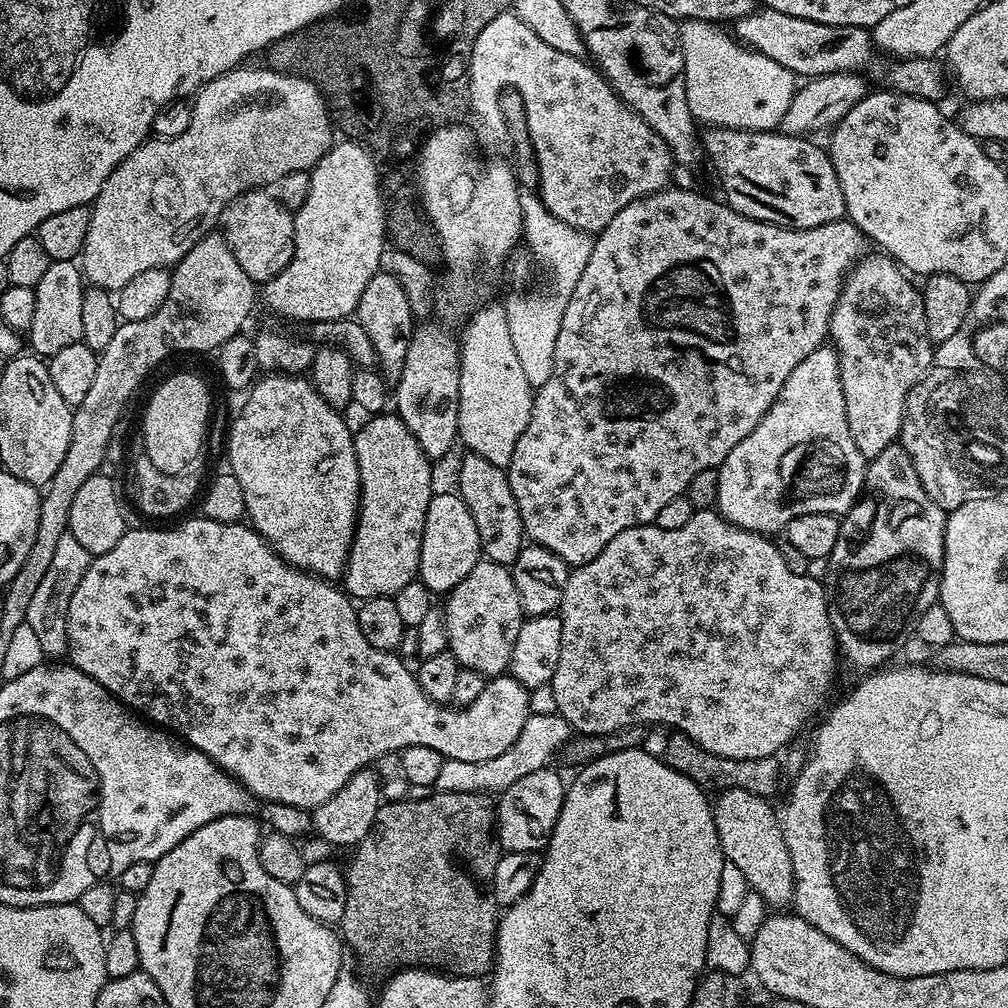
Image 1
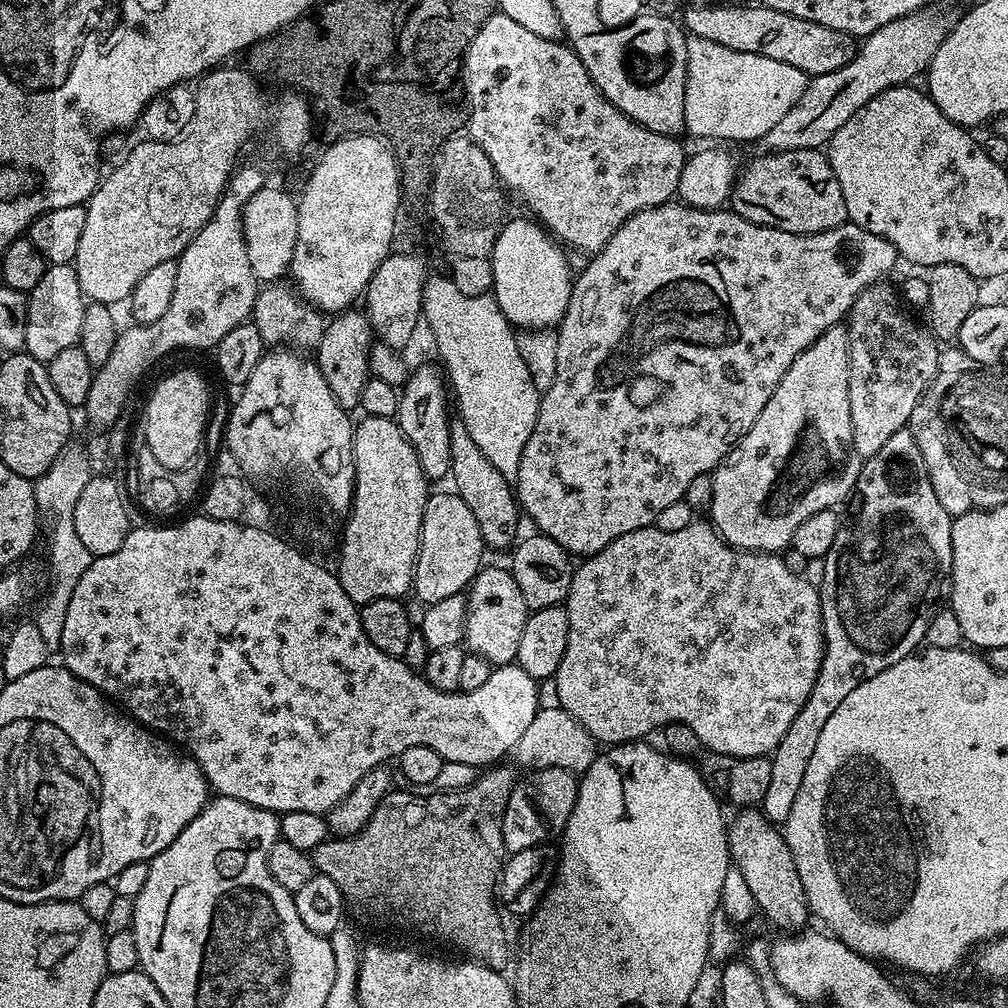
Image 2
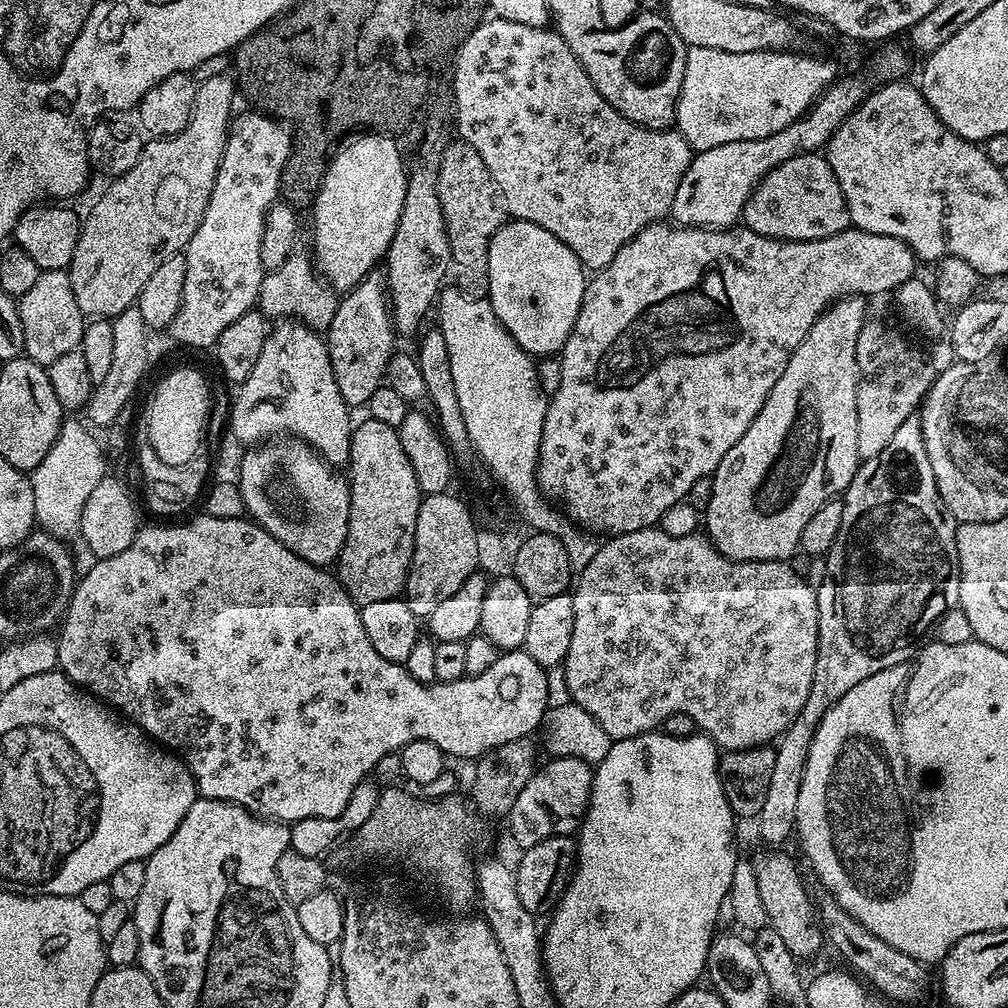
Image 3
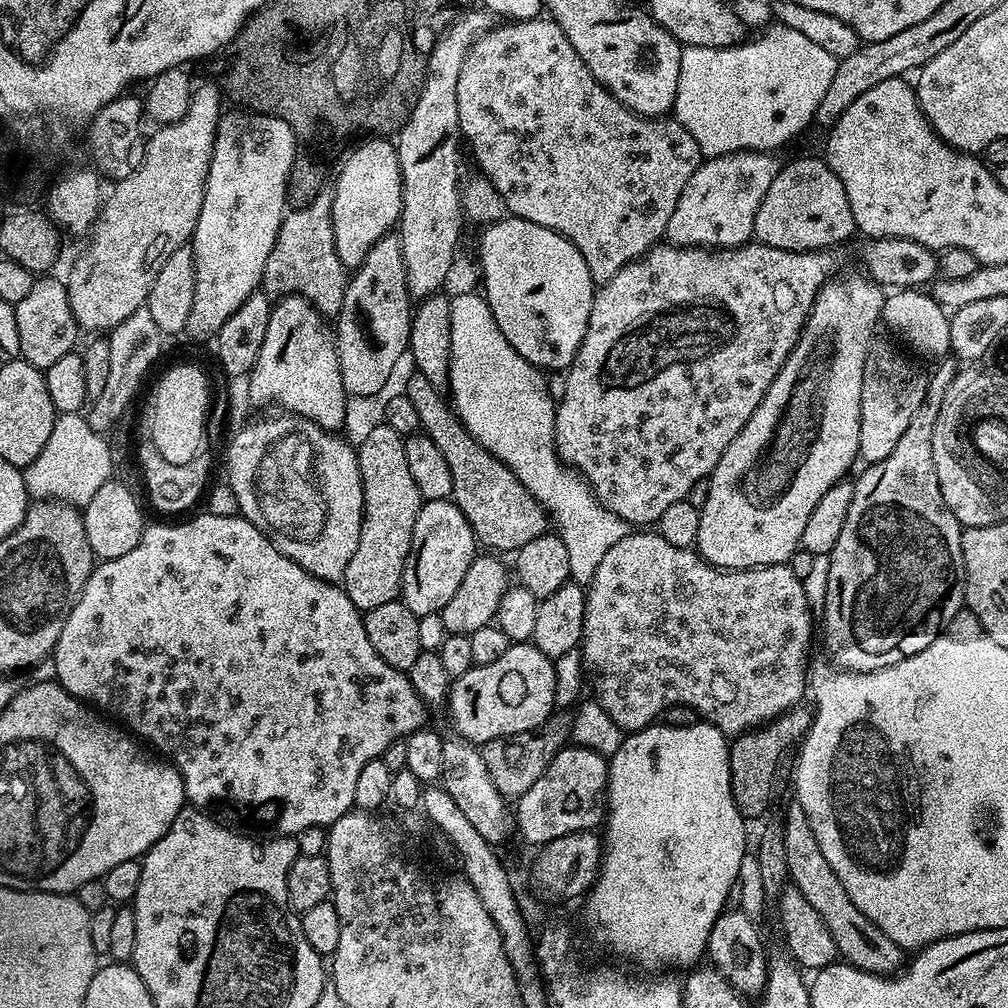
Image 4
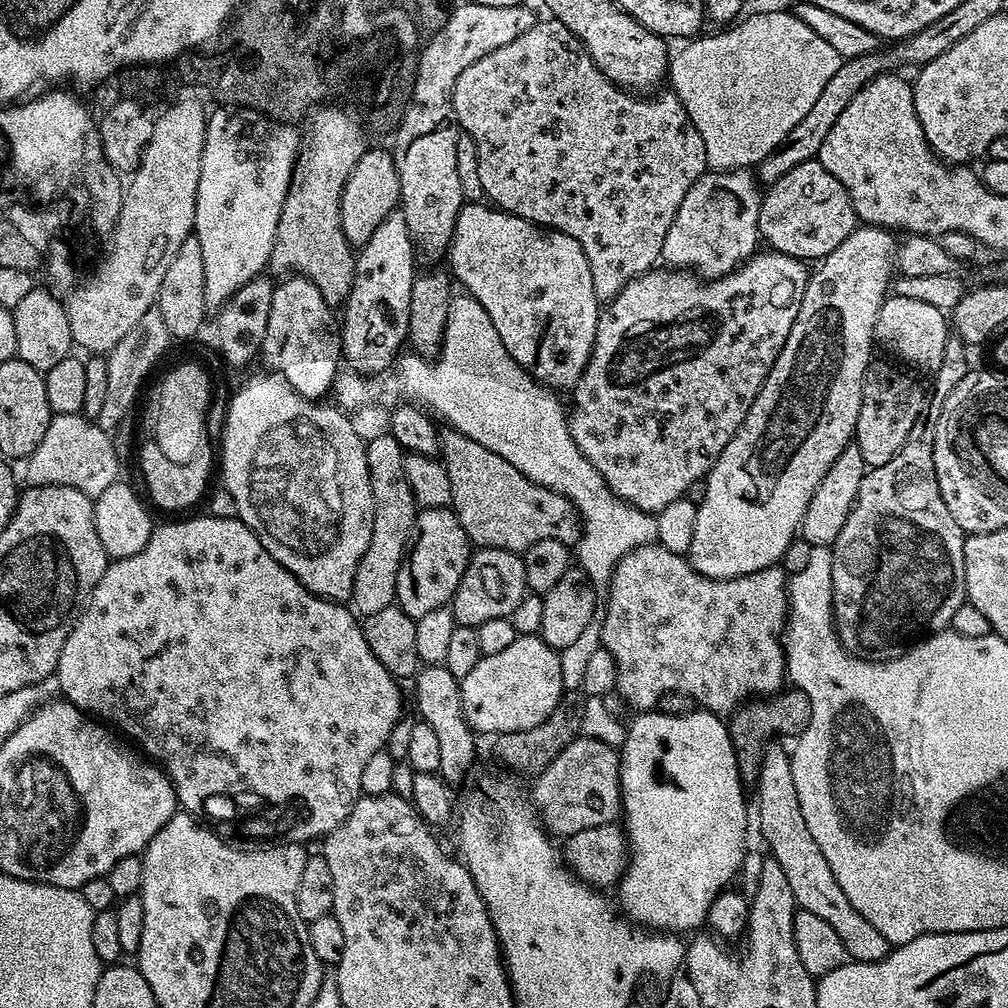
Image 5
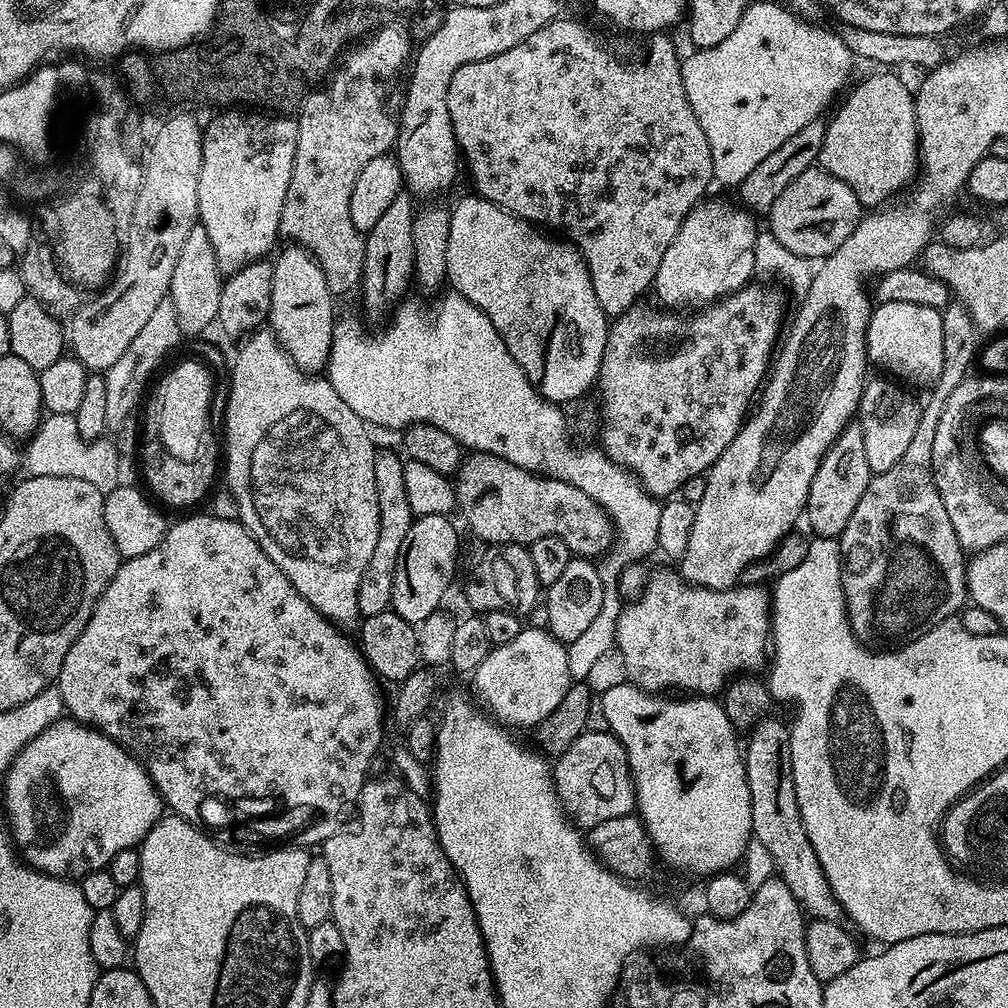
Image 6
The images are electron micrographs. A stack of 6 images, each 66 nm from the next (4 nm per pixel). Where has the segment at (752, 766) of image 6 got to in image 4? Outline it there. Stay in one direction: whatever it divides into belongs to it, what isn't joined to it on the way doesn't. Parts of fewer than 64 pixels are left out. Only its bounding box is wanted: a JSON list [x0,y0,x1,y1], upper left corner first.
[782,802,906,975]

